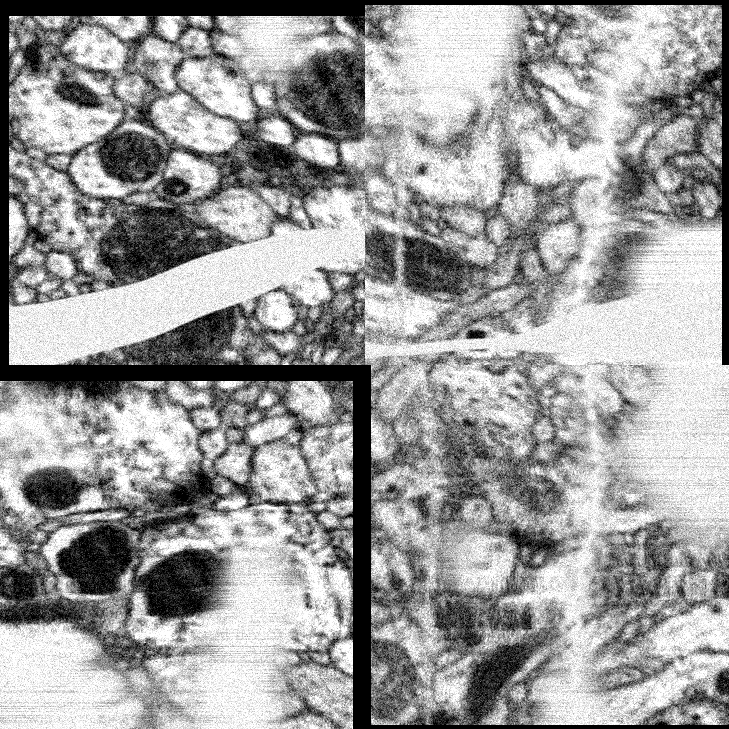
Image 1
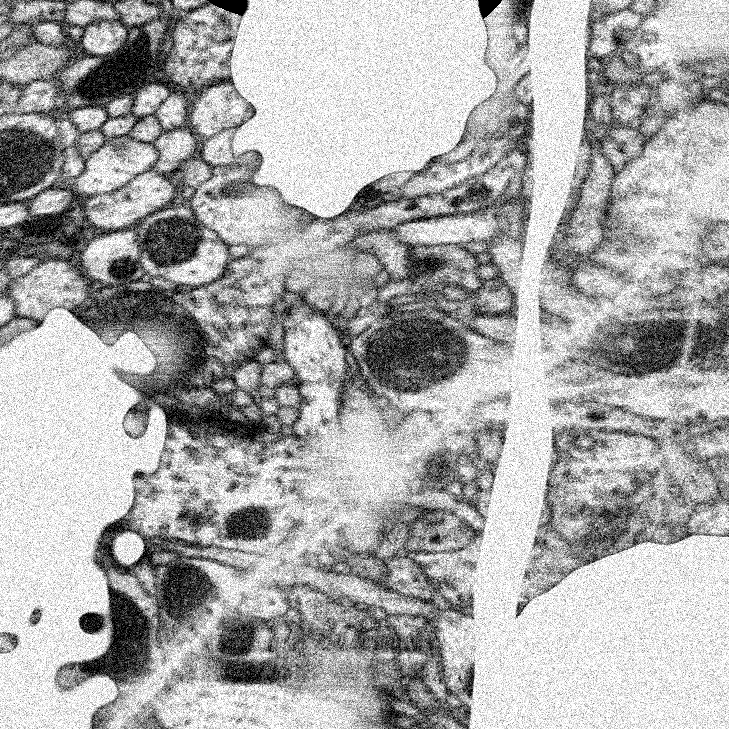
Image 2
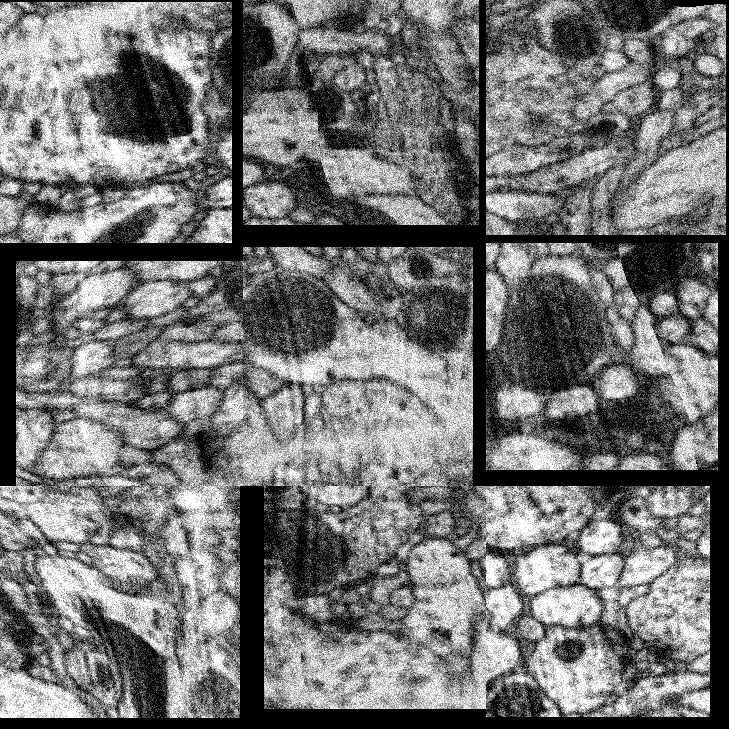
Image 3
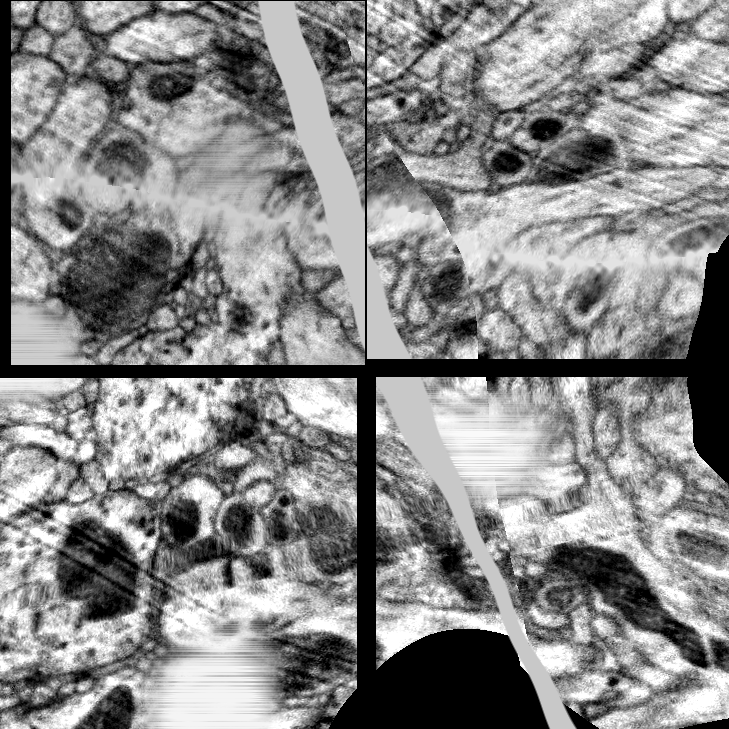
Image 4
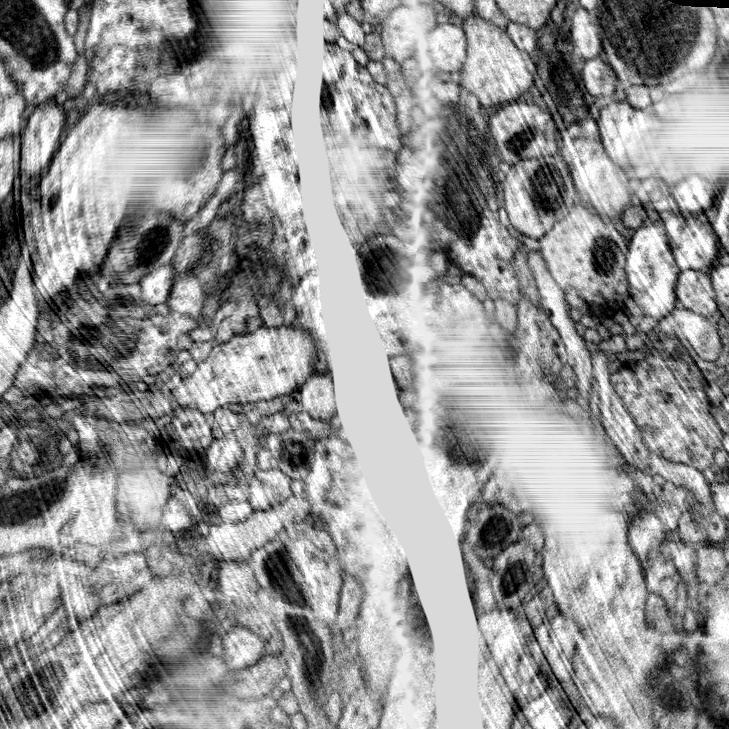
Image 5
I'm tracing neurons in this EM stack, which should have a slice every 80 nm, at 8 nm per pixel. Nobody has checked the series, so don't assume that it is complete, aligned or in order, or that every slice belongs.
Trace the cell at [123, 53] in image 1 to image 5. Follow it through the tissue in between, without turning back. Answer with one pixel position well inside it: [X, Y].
[651, 269]

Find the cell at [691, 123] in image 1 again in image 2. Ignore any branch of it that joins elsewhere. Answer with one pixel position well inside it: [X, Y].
[392, 255]

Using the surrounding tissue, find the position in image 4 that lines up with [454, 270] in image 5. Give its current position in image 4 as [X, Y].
[203, 253]

